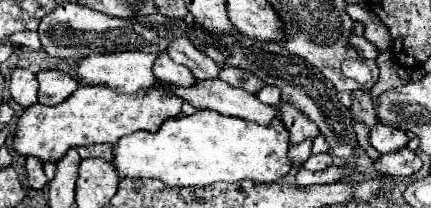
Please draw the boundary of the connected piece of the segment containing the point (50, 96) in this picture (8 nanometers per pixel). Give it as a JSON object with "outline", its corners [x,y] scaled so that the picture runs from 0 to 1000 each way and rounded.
{"outline":[[[100,337],[86,356],[86,385],[90,385],[90,490],[109,510],[146,490],[183,413],[183,394],[169,365],[137,337]]]}

